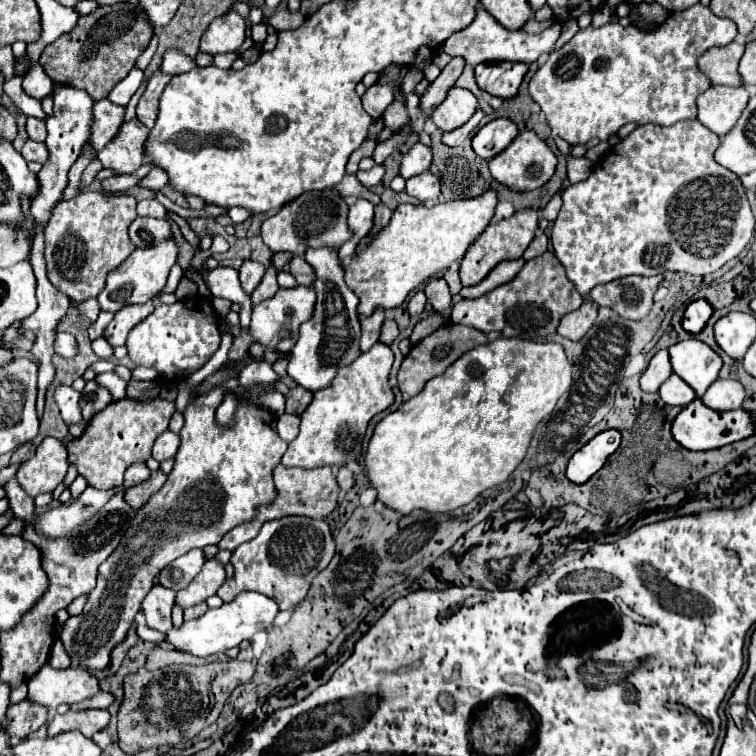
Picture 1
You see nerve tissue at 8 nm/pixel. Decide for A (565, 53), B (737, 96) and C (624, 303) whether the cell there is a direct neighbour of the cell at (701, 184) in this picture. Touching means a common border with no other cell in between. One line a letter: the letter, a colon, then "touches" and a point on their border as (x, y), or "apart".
A: touches (667, 125)
B: touches (707, 127)
C: touches (623, 277)

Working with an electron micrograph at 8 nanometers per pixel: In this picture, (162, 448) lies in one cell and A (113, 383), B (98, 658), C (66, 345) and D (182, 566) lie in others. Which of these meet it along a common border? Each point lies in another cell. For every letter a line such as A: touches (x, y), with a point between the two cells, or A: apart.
A: apart
B: touches (179, 444)
C: apart
D: apart

